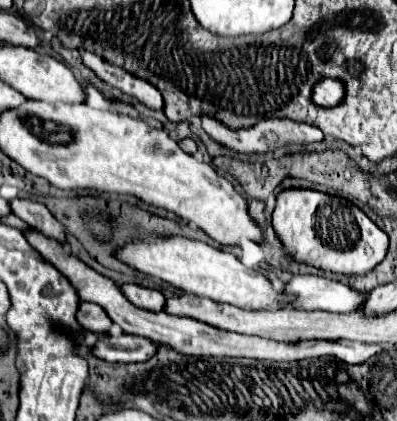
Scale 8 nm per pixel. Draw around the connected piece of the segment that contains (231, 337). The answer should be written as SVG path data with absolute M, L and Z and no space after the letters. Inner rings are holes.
M29 230L27 234L29 244L45 256L51 264L55 264L77 288L81 300L99 304L109 318L123 330L123 332L137 332L137 336L145 336L153 342L159 342L163 346L169 346L181 354L189 356L241 356L241 358L255 358L255 360L275 360L275 362L291 362L291 360L303 360L303 358L319 358L319 356L335 356L337 360L343 360L347 364L361 364L375 356L381 346L375 344L363 344L363 342L351 342L351 340L299 340L299 342L275 342L275 340L261 340L259 336L245 336L235 332L221 332L221 328L213 328L205 322L193 320L193 318L181 318L171 316L167 312L147 312L137 306L133 306L121 290L105 276L97 274L93 268L79 262L73 254L69 254L57 240L51 240L43 236L37 230Z

